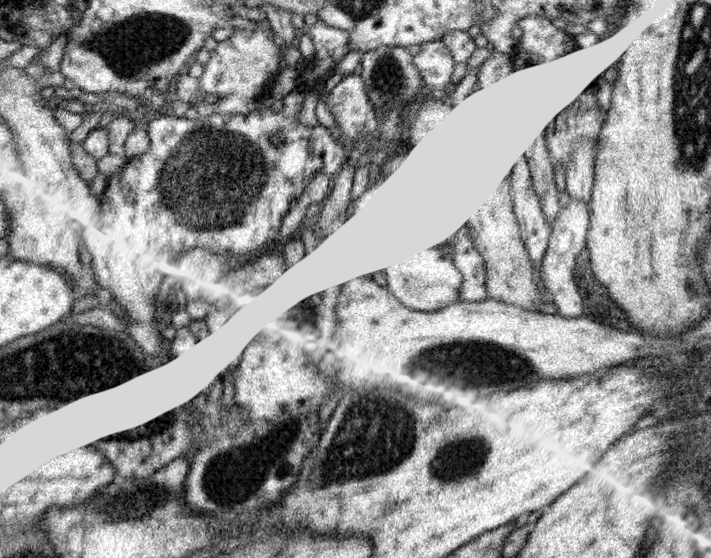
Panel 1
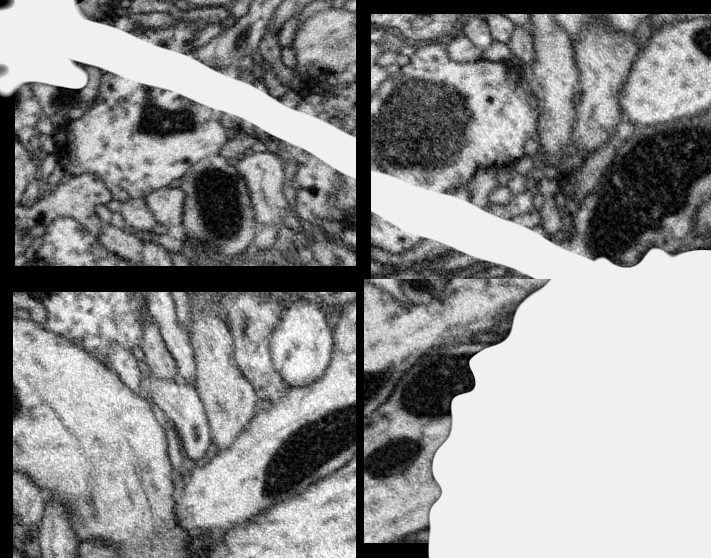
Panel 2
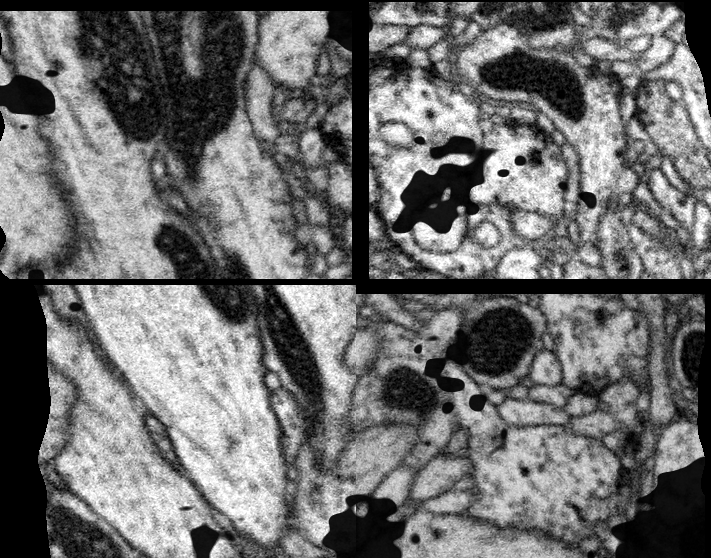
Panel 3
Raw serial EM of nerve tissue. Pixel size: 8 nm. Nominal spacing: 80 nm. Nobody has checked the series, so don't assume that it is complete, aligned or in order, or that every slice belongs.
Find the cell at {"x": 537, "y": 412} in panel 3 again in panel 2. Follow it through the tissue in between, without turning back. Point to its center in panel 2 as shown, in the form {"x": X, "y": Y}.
{"x": 160, "y": 305}

